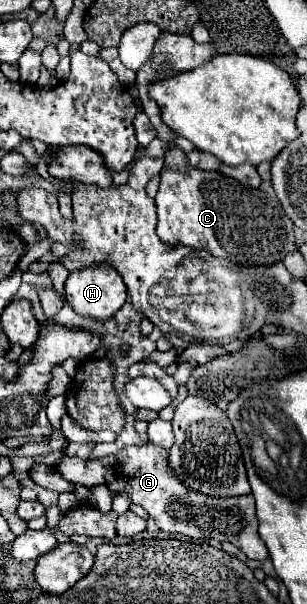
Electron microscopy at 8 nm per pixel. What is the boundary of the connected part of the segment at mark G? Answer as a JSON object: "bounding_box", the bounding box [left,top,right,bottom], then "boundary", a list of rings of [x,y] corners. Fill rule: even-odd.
{"bounding_box":[53,443,269,563],"boundary":[[[147,443],[147,445],[141,445],[141,447],[127,447],[117,457],[101,457],[101,459],[89,459],[89,461],[83,461],[79,457],[69,457],[63,451],[63,457],[53,467],[63,479],[67,479],[71,483],[79,483],[79,485],[85,485],[85,487],[107,485],[109,491],[113,491],[113,493],[127,491],[131,495],[133,503],[141,505],[149,513],[149,517],[153,517],[153,521],[157,523],[157,527],[161,531],[181,533],[181,535],[187,533],[193,541],[209,541],[209,539],[229,541],[229,543],[237,545],[249,559],[257,559],[261,563],[269,557],[269,551],[267,551],[265,543],[261,541],[261,537],[257,533],[253,495],[213,499],[213,497],[199,497],[199,493],[187,493],[187,489],[183,489],[183,485],[179,485],[179,481],[175,481],[175,477],[171,477],[171,471],[167,469],[167,451],[163,447],[155,447],[155,445]]]}

